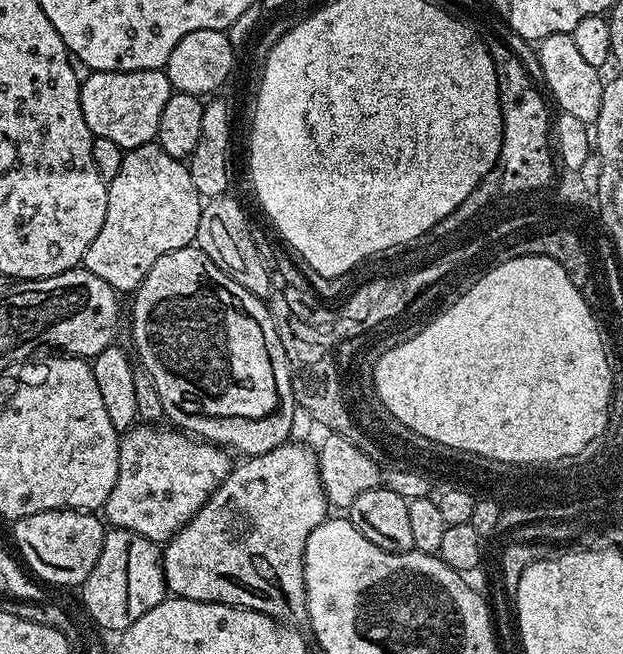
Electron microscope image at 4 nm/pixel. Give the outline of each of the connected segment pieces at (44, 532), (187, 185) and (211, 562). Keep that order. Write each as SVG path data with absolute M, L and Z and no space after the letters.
M61 510L39 512L23 516L11 525L12 540L20 551L19 559L28 563L27 571L41 576L48 584L76 584L82 586L102 554L106 524L99 515L90 512Z
M156 142L127 149L122 166L118 166L118 174L107 181L107 186L106 222L102 222L98 238L90 242L90 250L86 250L82 266L90 274L98 274L98 278L116 289L117 293L132 294L144 281L146 274L150 274L150 266L154 266L162 254L189 247L195 241L202 197L194 186L194 178L190 178L187 163L166 154L166 150L162 150Z
M285 442L261 456L241 459L233 467L202 510L194 514L192 521L174 539L163 545L164 580L173 597L249 608L293 626L307 621L304 551L310 534L324 523L330 512L316 452L308 447L304 442Z

